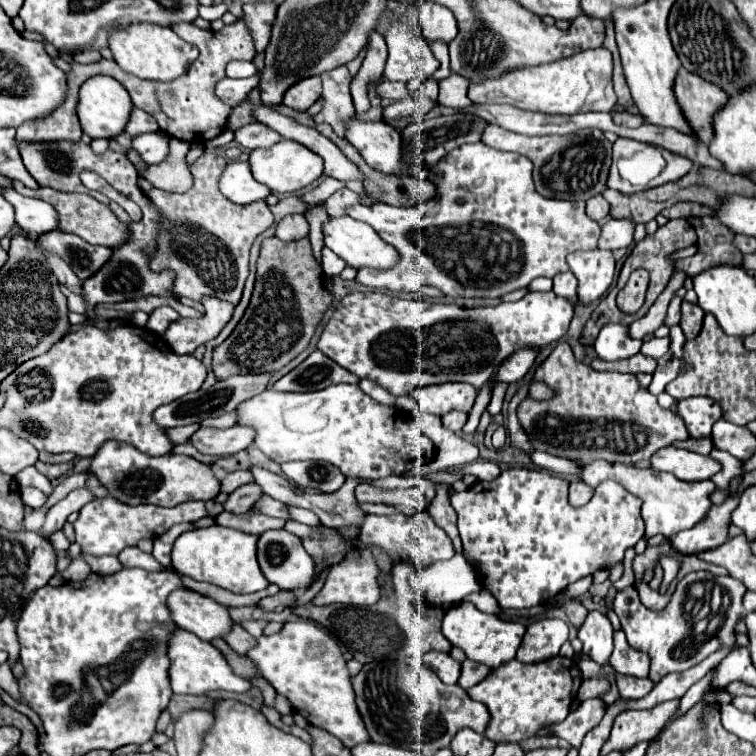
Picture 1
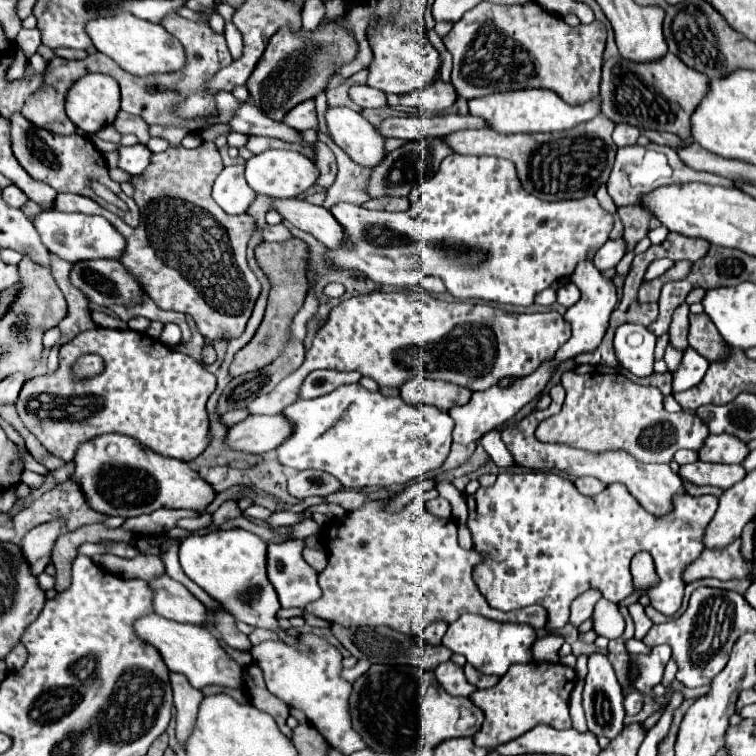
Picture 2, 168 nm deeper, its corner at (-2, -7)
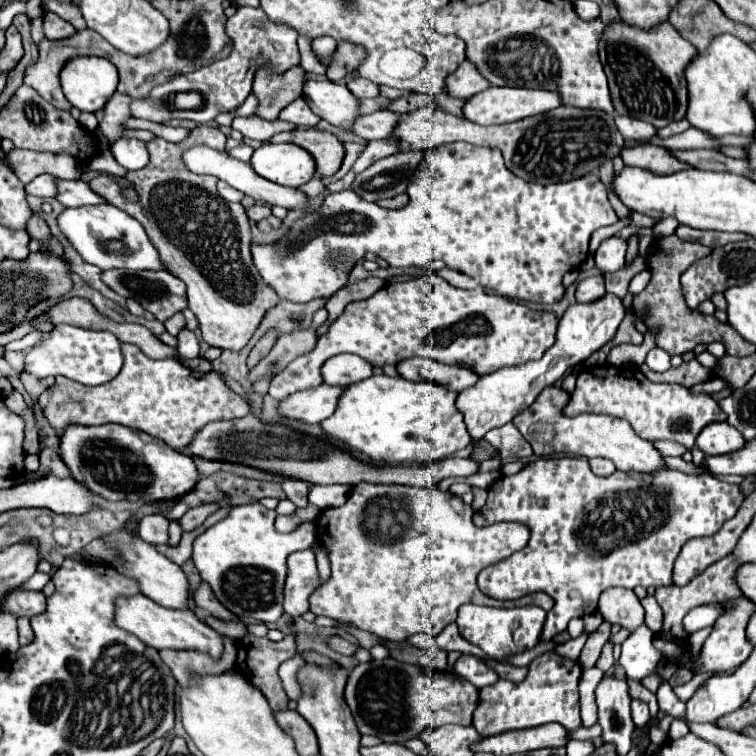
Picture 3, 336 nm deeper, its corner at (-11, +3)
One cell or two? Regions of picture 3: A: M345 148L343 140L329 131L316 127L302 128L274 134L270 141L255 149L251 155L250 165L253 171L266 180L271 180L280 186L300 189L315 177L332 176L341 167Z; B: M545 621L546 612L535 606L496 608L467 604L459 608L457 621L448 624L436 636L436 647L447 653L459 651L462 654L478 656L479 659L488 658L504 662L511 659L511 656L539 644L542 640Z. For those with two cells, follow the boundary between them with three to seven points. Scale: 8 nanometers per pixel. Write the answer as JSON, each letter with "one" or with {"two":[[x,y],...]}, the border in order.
{"A":{"two":[[269,141],[291,142],[302,147],[314,159],[316,174]]},"B":{"two":[[456,622],[458,632],[469,642],[476,645],[487,657]]}}

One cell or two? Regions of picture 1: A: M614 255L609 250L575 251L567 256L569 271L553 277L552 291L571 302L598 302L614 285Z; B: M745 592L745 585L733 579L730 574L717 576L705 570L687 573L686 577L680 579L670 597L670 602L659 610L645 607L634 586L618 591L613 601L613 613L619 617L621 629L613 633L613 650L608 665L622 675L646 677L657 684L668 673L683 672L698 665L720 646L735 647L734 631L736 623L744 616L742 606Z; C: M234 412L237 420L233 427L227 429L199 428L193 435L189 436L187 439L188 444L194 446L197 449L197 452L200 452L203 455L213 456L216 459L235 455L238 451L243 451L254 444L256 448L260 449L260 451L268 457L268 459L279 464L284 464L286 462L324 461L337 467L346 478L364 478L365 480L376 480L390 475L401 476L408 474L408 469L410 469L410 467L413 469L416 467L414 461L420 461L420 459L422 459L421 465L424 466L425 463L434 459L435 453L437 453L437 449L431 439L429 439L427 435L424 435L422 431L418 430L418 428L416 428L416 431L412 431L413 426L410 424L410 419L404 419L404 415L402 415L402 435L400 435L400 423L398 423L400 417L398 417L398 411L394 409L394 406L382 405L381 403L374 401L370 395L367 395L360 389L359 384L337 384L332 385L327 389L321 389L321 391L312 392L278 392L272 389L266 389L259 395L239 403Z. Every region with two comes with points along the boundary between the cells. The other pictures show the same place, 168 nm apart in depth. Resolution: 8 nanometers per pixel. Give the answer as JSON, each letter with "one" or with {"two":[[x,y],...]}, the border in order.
{"A":{"two":[[569,271],[577,280],[577,299]]},"B":{"two":[[621,628],[627,641],[649,658],[648,677]]},"C":{"two":[[235,425],[249,426],[255,433],[252,439],[253,443]]}}

